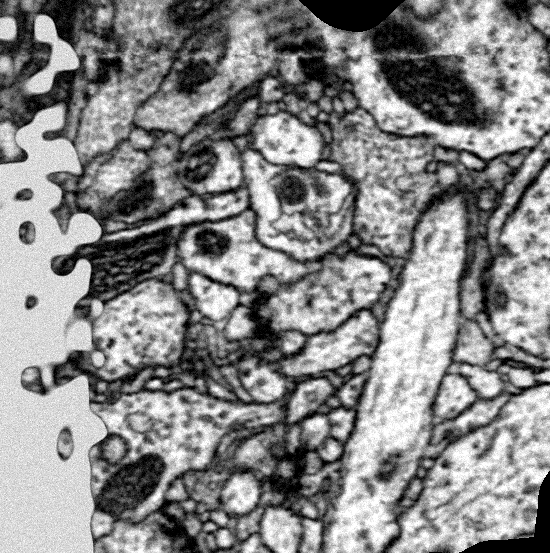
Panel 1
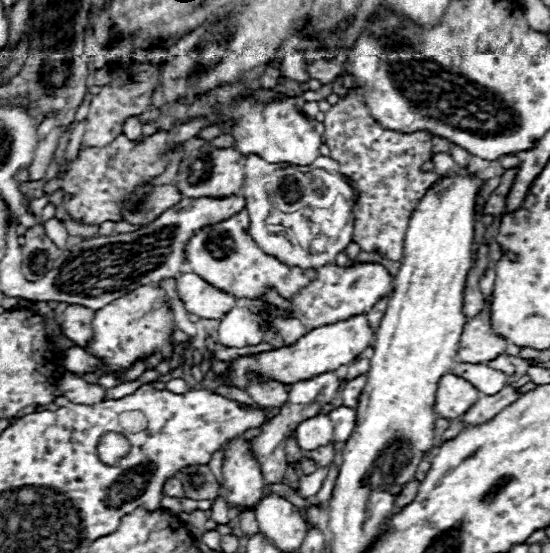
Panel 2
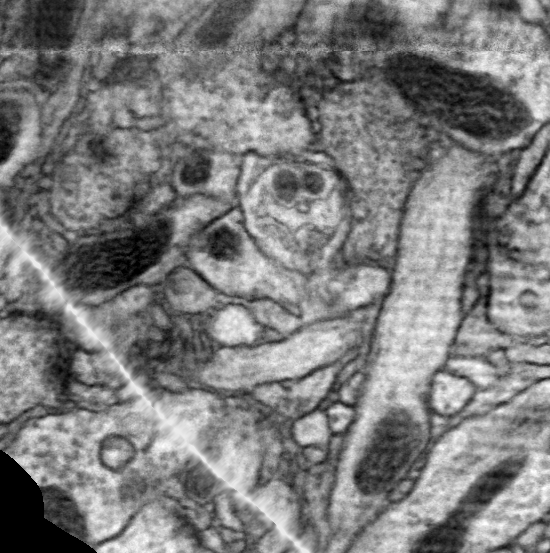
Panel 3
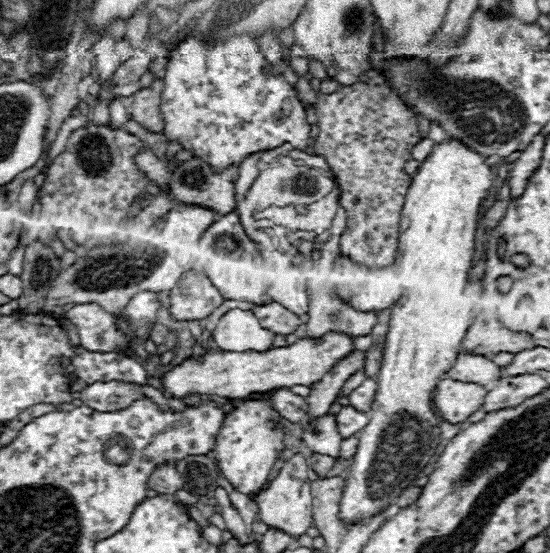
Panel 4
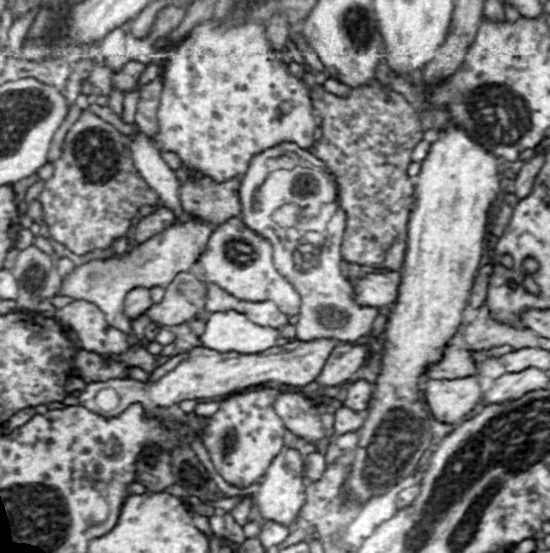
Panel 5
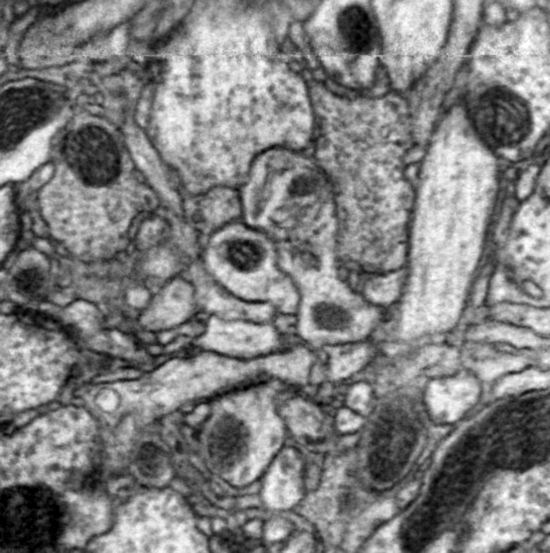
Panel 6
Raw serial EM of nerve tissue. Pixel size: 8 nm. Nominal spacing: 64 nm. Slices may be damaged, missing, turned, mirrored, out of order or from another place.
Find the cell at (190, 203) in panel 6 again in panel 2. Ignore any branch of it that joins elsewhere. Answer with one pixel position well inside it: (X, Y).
(212, 172)

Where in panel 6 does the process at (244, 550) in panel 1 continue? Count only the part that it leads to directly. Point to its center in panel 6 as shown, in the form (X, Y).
(277, 529)

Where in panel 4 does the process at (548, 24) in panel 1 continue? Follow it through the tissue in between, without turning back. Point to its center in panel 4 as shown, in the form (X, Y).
(524, 2)

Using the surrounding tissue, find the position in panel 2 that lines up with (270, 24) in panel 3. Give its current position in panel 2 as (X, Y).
(274, 28)

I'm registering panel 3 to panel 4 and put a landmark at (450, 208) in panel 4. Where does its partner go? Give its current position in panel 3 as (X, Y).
(451, 205)

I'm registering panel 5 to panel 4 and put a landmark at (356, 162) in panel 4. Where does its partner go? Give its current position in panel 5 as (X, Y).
(361, 163)

